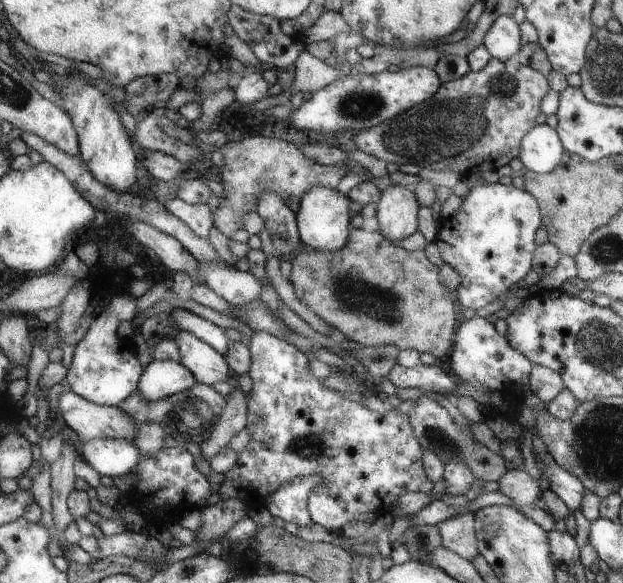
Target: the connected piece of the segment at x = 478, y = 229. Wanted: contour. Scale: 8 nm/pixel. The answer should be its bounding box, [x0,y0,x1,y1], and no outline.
[436,182,540,309]

